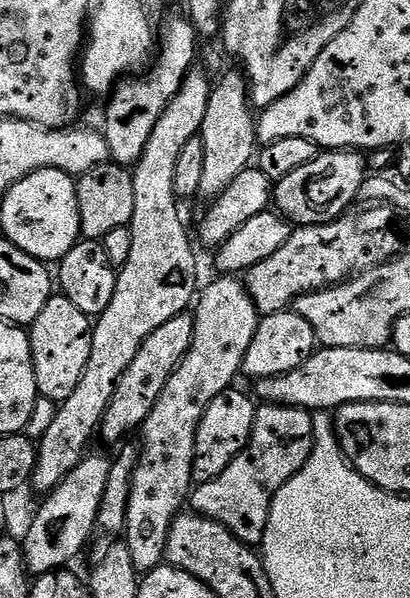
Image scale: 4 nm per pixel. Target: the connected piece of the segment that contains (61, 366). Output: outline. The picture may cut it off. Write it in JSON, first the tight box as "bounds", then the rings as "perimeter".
{"bounds":[28,294,91,402],"perimeter":[[[55,294],[47,302],[47,306],[43,306],[39,318],[35,318],[28,333],[40,399],[60,402],[71,398],[75,386],[79,386],[79,378],[83,378],[83,370],[87,370],[87,358],[91,358],[91,317],[83,314],[83,310],[75,306],[75,302]]]}

